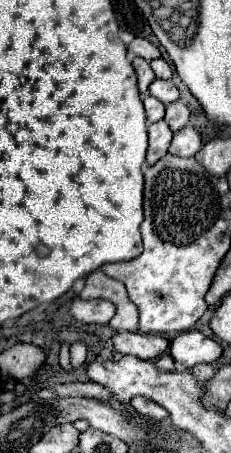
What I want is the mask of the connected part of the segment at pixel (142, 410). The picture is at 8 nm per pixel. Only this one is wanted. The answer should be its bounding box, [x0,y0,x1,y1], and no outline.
[130,396,168,421]

